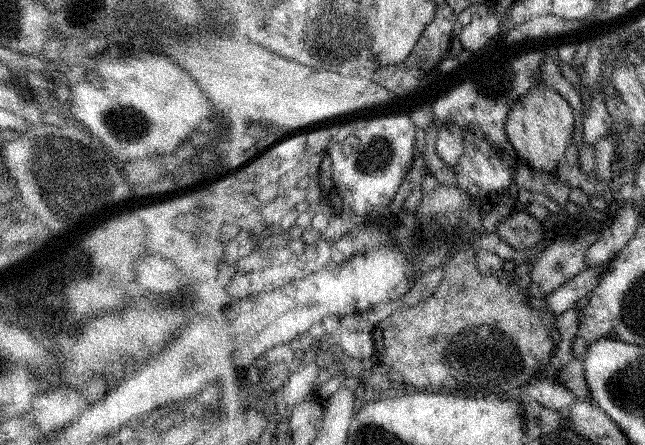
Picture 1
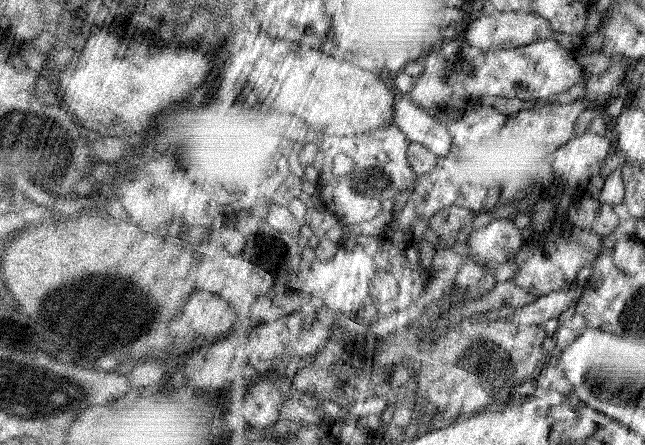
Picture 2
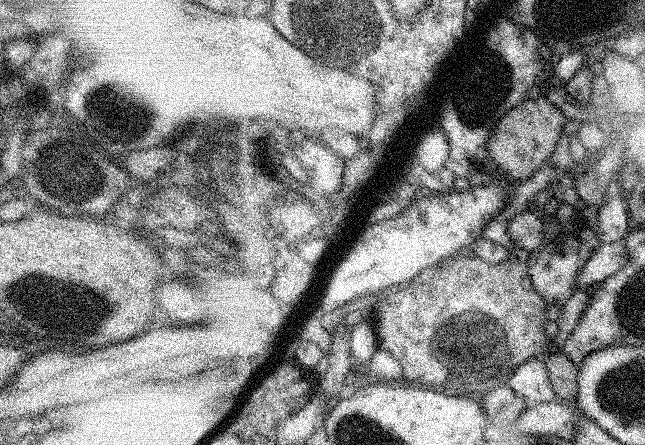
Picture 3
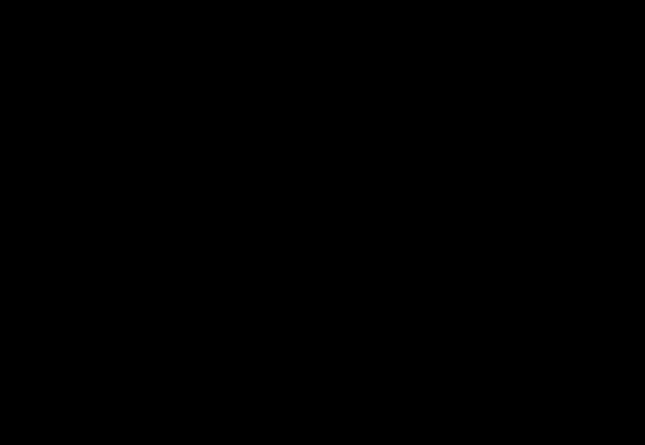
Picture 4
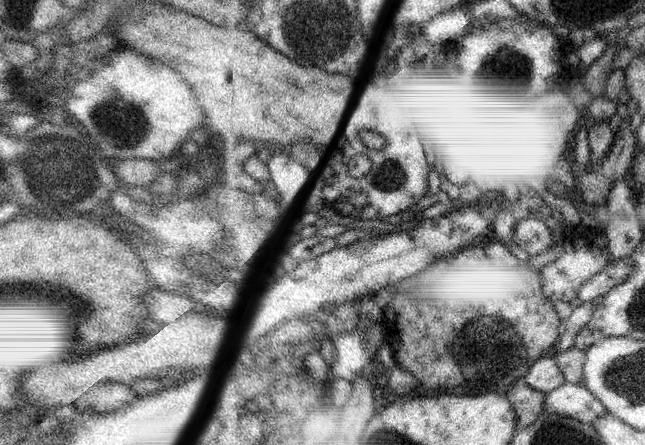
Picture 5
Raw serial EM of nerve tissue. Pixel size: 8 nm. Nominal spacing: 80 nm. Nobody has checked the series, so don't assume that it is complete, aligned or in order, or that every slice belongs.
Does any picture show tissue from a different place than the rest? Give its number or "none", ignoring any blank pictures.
none

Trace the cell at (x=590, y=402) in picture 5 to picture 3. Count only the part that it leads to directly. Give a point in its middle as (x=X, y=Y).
(x=557, y=418)

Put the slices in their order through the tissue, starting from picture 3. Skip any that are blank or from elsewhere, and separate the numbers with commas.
3, 5, 1, 2

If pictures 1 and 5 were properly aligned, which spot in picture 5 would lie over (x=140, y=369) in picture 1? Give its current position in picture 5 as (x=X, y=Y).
(x=196, y=377)

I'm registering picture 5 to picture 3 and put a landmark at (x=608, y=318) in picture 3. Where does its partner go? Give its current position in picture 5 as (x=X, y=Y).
(x=621, y=319)

